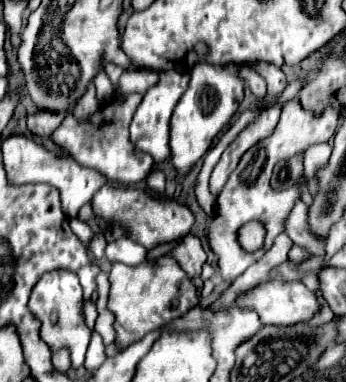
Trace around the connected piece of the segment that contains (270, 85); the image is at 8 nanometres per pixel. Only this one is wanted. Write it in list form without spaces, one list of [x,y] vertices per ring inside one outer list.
[[[256,63],[254,65],[256,71],[266,79],[267,96],[261,104],[260,109],[265,110],[269,107],[269,101],[278,97],[282,93],[282,89],[286,87],[286,75],[282,73],[282,69],[278,69],[276,65],[268,65],[268,63]]]

